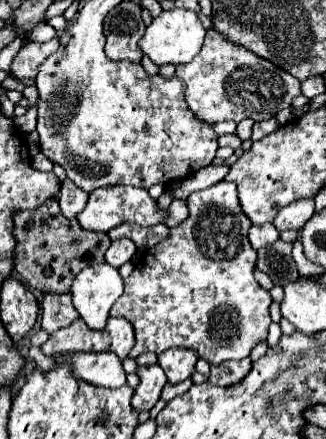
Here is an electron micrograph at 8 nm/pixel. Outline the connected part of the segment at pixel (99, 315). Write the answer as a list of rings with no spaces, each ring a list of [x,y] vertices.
[[[102,263],[86,267],[76,275],[72,285],[72,303],[90,329],[102,331],[106,327],[108,311],[122,291],[124,283],[118,269]]]

